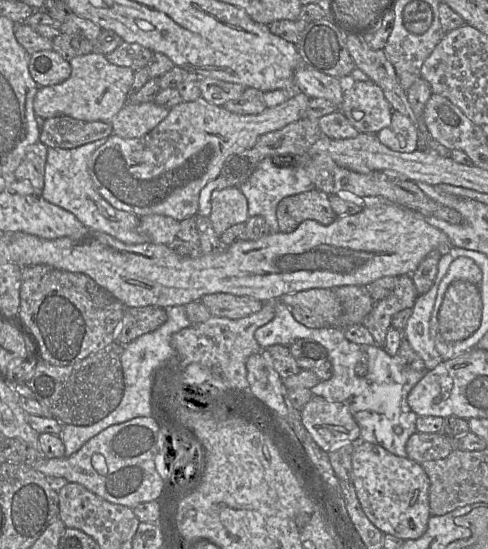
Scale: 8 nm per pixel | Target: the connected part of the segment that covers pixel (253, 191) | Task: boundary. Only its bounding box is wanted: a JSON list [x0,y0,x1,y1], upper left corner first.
[238,157,315,234]

